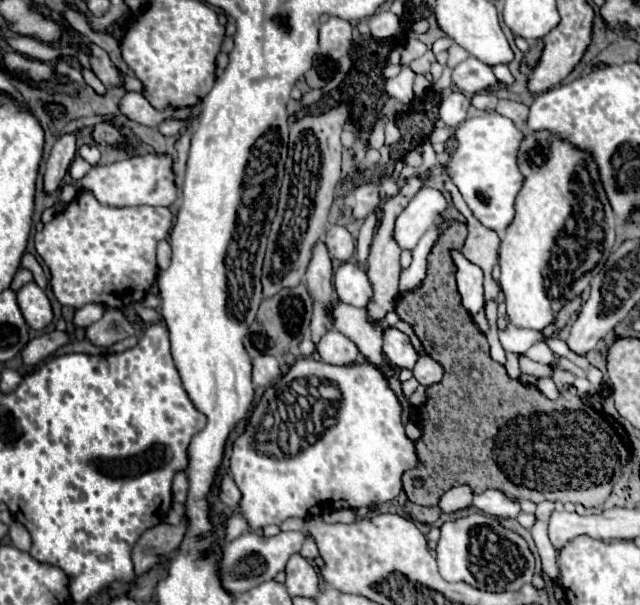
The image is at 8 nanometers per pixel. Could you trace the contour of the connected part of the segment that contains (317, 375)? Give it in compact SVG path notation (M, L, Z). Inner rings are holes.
M300 358L296 360L296 364L290 368L290 372L286 376L282 376L274 386L270 386L262 400L258 402L258 406L254 408L250 422L246 426L246 432L234 442L232 448L232 456L230 456L230 470L232 476L242 492L242 502L240 502L240 510L242 516L248 520L250 530L260 530L266 524L282 524L286 518L306 518L306 516L318 516L324 512L334 512L340 508L360 508L360 506L368 506L372 502L380 502L380 500L388 500L400 494L402 490L402 474L406 470L418 468L420 460L418 460L418 452L416 452L416 442L412 438L408 438L406 430L404 430L404 422L402 422L402 402L398 400L398 396L394 394L394 390L390 388L388 380L382 376L382 372L378 368L374 368L370 362L356 362L356 364L344 364L344 366L334 366L334 364L326 364L322 360L314 360L314 358Z

